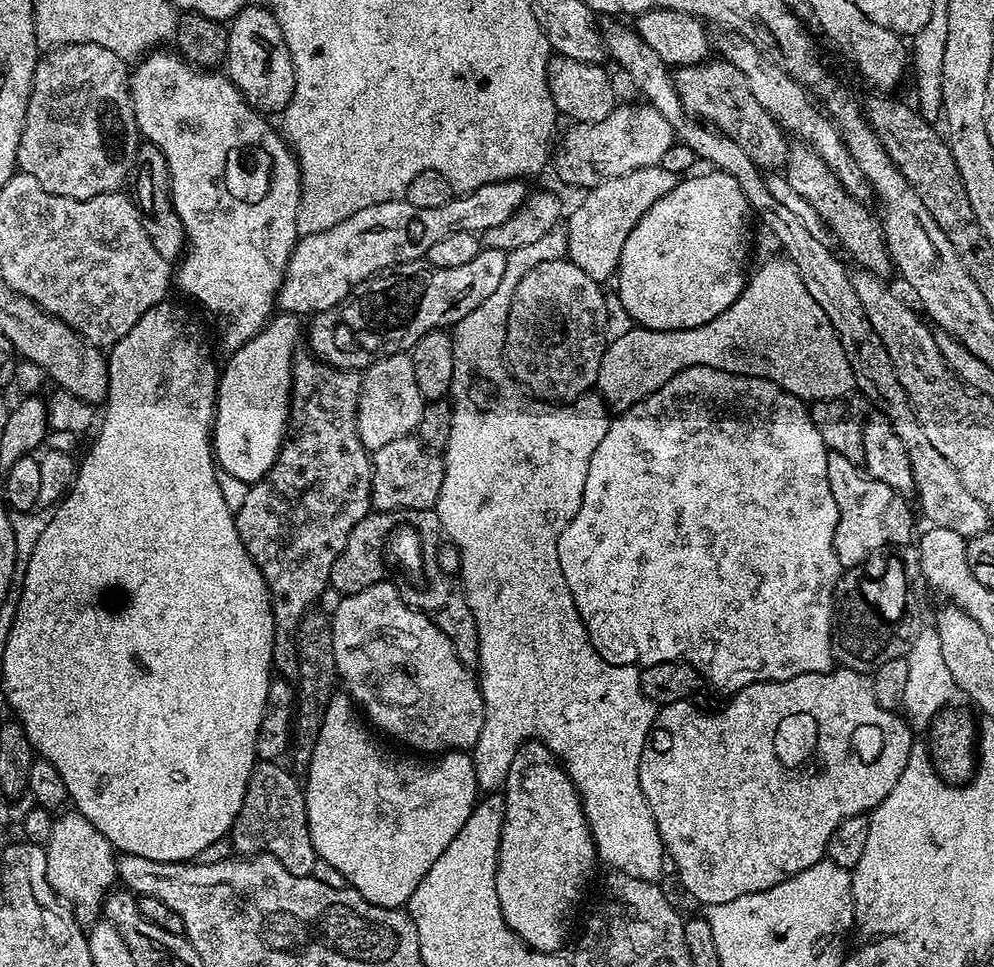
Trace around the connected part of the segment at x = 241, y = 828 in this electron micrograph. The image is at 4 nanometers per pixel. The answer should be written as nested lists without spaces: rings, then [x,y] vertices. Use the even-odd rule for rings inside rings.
[[[260,760],[254,766],[242,810],[232,823],[230,836],[241,853],[269,852],[282,862],[282,866],[286,866],[286,870],[290,870],[290,874],[310,876],[318,857],[308,829],[304,789],[301,781],[296,781],[282,765],[274,760]]]

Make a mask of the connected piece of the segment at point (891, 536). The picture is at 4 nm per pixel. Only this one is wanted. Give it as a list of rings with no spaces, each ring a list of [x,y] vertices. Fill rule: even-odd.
[[[829,452],[826,474],[830,478],[830,494],[838,502],[838,526],[834,530],[834,554],[841,569],[867,565],[883,548],[904,544],[912,536],[912,508],[905,497],[886,482],[878,482],[860,464],[850,462],[837,452]]]

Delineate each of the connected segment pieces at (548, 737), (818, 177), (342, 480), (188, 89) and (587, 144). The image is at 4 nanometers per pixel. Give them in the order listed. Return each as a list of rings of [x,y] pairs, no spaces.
[[[560,226],[550,230],[550,234],[529,242],[527,246],[508,253],[506,274],[502,274],[502,283],[498,286],[498,290],[494,290],[494,294],[490,294],[490,298],[486,298],[486,302],[482,302],[482,306],[478,306],[478,310],[470,310],[470,314],[466,314],[466,318],[462,318],[454,325],[454,331],[451,333],[454,346],[454,378],[450,393],[454,422],[450,422],[450,442],[442,450],[444,477],[435,510],[440,519],[441,533],[446,537],[447,543],[449,540],[460,551],[458,576],[463,583],[464,592],[468,596],[468,605],[474,614],[474,622],[478,626],[478,654],[480,655],[478,683],[484,699],[484,721],[482,722],[482,734],[478,734],[478,742],[470,750],[477,789],[484,794],[492,794],[503,789],[510,770],[510,762],[514,762],[516,751],[529,740],[539,740],[563,764],[564,772],[572,779],[572,785],[580,794],[580,801],[584,807],[588,828],[592,832],[592,841],[596,847],[599,863],[601,865],[609,864],[607,867],[611,871],[621,872],[630,878],[642,878],[656,882],[661,879],[659,876],[664,872],[664,864],[666,868],[666,853],[662,838],[658,834],[658,826],[654,822],[654,814],[650,814],[650,806],[640,789],[640,759],[642,750],[648,741],[652,723],[656,720],[658,705],[650,698],[646,698],[646,694],[642,694],[640,668],[637,665],[611,664],[596,653],[588,637],[586,626],[574,606],[570,586],[566,586],[566,578],[562,578],[562,566],[558,562],[558,538],[562,534],[562,530],[566,530],[566,526],[570,526],[574,514],[578,514],[578,510],[582,506],[586,470],[590,470],[590,458],[594,458],[594,450],[598,450],[602,438],[606,438],[606,430],[610,423],[610,409],[598,394],[580,396],[571,403],[553,403],[537,399],[513,379],[513,375],[505,363],[504,336],[507,333],[511,299],[514,298],[514,290],[518,290],[518,282],[522,282],[522,278],[526,278],[526,274],[530,274],[530,270],[534,270],[534,266],[542,266],[542,262],[565,259],[567,254],[568,234]]]
[[[796,146],[788,153],[788,162],[782,169],[782,175],[794,186],[794,194],[806,198],[810,206],[822,218],[827,226],[831,239],[837,240],[848,251],[850,259],[856,263],[857,269],[874,272],[877,276],[887,277],[894,265],[888,258],[888,248],[884,245],[884,233],[880,231],[880,222],[875,215],[870,216],[865,205],[855,200],[838,182],[838,178],[828,170],[826,162],[818,158],[818,154],[810,147]]]
[[[297,351],[292,358],[292,395],[288,405],[288,431],[284,437],[284,445],[280,448],[274,466],[270,466],[270,470],[264,477],[249,487],[246,502],[242,502],[242,506],[234,513],[238,534],[242,538],[242,546],[246,546],[250,558],[258,566],[258,570],[268,587],[268,597],[272,600],[274,634],[276,635],[276,644],[272,647],[272,667],[284,678],[295,678],[300,674],[298,670],[298,646],[296,645],[296,632],[300,628],[300,620],[315,605],[312,603],[324,591],[326,593],[329,591],[328,579],[330,578],[330,570],[334,570],[334,558],[338,558],[338,554],[342,554],[342,550],[346,546],[346,538],[350,538],[350,530],[354,530],[354,526],[358,526],[358,522],[362,522],[362,518],[368,515],[372,508],[372,457],[368,449],[364,447],[356,425],[360,382],[361,377],[355,371],[325,364],[324,361],[312,355],[311,351]]]
[[[153,50],[147,53],[131,69],[130,87],[134,118],[136,125],[140,127],[141,137],[158,150],[162,150],[162,154],[166,158],[168,179],[172,182],[172,205],[176,211],[176,217],[180,219],[184,227],[188,249],[179,261],[180,268],[178,264],[175,269],[175,287],[177,289],[180,287],[190,299],[197,300],[216,319],[216,332],[220,335],[221,342],[228,347],[228,350],[235,350],[246,346],[246,342],[250,342],[268,325],[268,321],[272,319],[274,309],[277,307],[276,296],[280,293],[280,287],[286,274],[286,266],[290,262],[290,256],[298,239],[296,227],[298,226],[298,206],[300,205],[300,163],[297,162],[295,152],[292,151],[283,135],[277,129],[275,132],[264,121],[267,119],[249,106],[244,95],[237,90],[235,84],[228,79],[223,71],[198,68],[196,65],[188,63],[179,51],[164,51],[168,50]]]
[[[621,103],[606,118],[602,118],[602,122],[573,123],[572,129],[561,140],[559,137],[558,147],[554,152],[554,168],[556,164],[557,174],[566,183],[580,188],[579,190],[587,190],[598,187],[603,180],[660,164],[663,156],[674,145],[672,127],[651,104],[639,103]]]

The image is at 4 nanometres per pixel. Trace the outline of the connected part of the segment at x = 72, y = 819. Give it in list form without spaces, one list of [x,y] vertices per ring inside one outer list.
[[[64,810],[53,819],[53,830],[44,853],[46,876],[52,889],[72,909],[78,923],[82,926],[97,923],[104,911],[104,900],[118,880],[116,849],[97,830],[94,822],[90,822],[90,818],[75,810]]]

